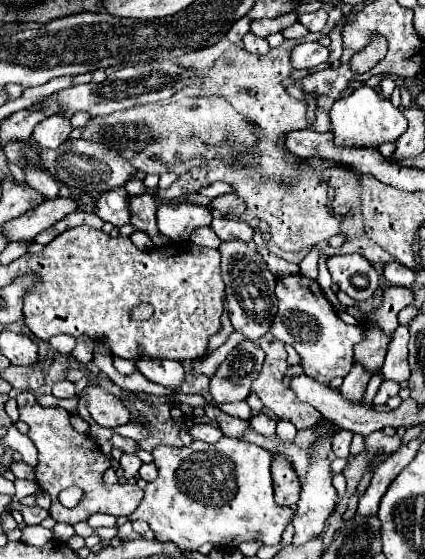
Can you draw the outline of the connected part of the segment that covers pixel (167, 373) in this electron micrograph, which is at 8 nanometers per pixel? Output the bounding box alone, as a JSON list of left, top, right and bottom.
[137,358,185,392]

